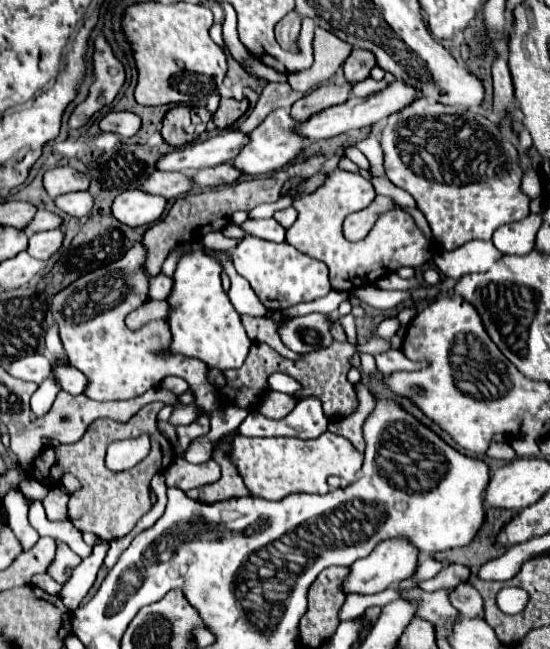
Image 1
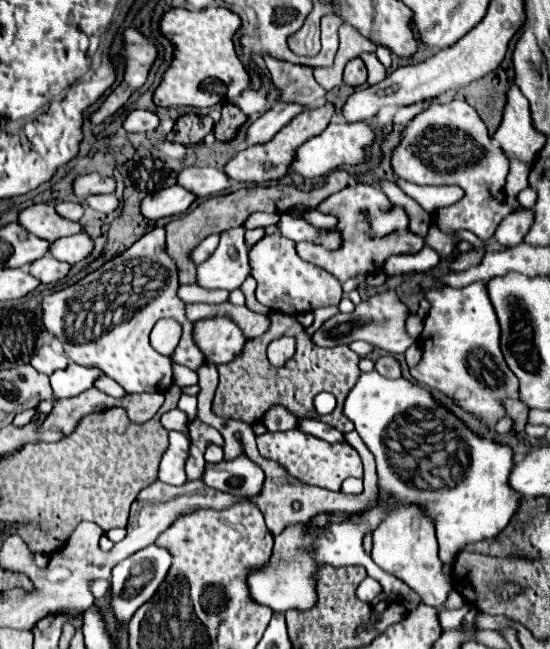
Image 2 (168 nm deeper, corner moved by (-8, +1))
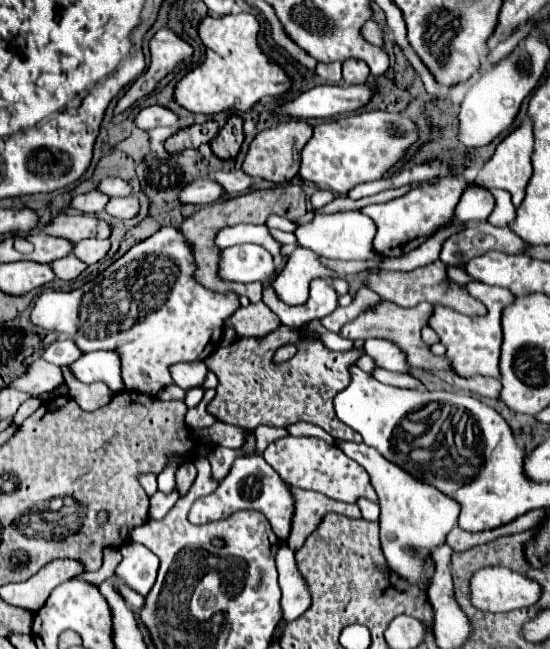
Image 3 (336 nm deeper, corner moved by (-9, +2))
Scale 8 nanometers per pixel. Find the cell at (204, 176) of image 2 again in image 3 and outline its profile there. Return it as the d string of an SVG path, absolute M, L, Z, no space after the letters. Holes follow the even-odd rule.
M212 171L208 179L216 181L228 195L242 193L252 185L252 177L248 177L242 171Z

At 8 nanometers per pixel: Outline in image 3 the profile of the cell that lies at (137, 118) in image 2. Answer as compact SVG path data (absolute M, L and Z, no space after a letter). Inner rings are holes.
M150 105L150 107L144 107L136 119L134 119L134 125L148 131L148 129L154 129L158 125L174 125L178 121L176 113L166 109L166 107L160 107L160 105Z

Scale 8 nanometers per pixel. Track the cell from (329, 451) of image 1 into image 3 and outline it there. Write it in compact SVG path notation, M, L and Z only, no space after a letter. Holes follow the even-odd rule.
M284 437L266 447L262 457L278 471L278 475L294 487L312 489L328 495L330 499L338 499L344 503L356 503L360 495L376 501L376 493L370 485L368 473L350 457L346 457L336 445L330 445L318 437Z

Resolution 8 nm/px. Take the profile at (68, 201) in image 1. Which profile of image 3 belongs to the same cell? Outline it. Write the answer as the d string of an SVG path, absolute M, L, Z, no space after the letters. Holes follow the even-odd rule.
M114 197L108 201L106 205L106 213L112 215L112 217L118 217L118 219L132 219L136 213L138 213L140 205L138 205L138 199L136 197Z

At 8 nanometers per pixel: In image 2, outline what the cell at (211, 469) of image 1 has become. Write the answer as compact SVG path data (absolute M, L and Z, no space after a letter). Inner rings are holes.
M241 454L233 460L221 460L217 464L207 464L203 482L215 490L221 490L233 496L251 498L261 492L265 474L253 460Z

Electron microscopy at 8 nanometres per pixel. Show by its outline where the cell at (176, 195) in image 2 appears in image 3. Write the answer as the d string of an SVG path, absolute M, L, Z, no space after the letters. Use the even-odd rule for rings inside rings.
M210 179L190 181L186 189L180 189L178 201L184 205L208 205L224 195L222 187Z

